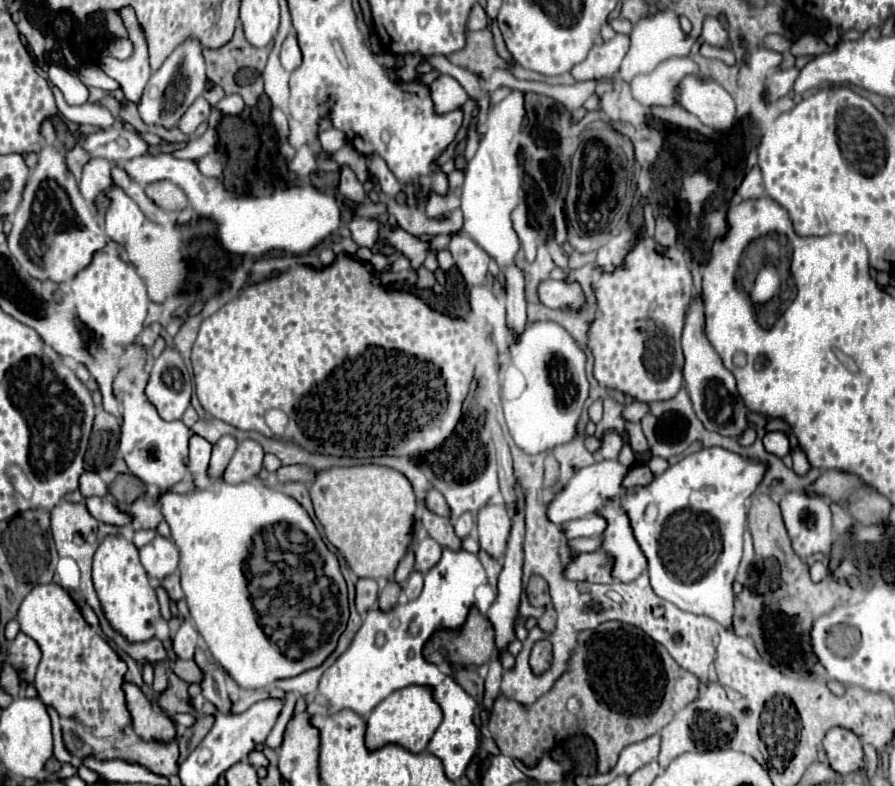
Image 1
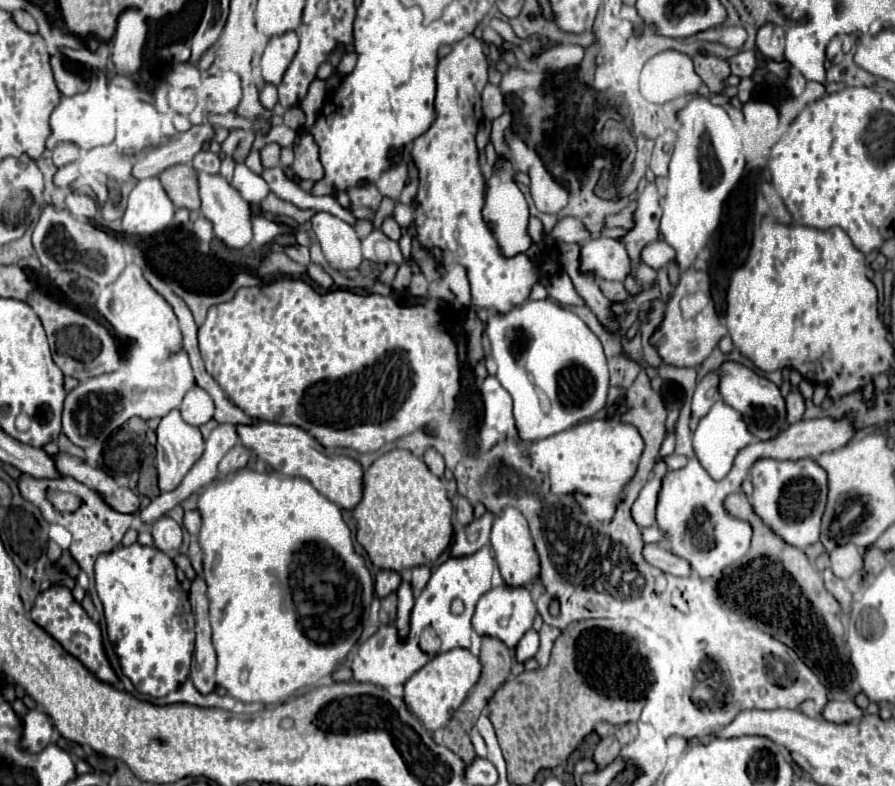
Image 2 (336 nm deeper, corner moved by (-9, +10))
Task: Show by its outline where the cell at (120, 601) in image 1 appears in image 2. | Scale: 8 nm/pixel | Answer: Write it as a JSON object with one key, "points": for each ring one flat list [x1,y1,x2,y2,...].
{"points":[[134,543,130,547,120,545,112,553,104,553,96,559,94,576,98,597,104,605,106,633,114,643,122,673,132,681,136,691,150,697,164,697,170,691,176,691,190,673,195,646,195,622,188,597,180,581,176,579,174,561,156,547,144,547,140,543]]}

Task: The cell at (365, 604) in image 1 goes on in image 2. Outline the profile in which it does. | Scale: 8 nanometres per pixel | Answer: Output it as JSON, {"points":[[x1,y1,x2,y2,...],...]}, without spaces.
{"points":[[378,571,376,573,376,585,374,585,376,595,386,597,386,595,394,593,398,589,400,581,402,581,400,573,396,573,396,571]]}

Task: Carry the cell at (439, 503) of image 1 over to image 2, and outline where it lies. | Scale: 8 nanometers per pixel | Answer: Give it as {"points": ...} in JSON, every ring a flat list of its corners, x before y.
{"points":[[462,495,454,497,454,509,456,509,456,519,462,525,468,525,474,519,474,509,472,509,472,505]]}

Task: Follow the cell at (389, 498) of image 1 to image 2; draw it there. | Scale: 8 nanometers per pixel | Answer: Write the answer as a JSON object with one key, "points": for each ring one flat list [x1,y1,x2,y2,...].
{"points":[[394,449,378,457,364,473,364,497,360,505,352,511,352,515,358,523,356,539,366,549,370,561,380,569,392,569,402,573,410,567,432,565,448,549,454,533,452,511,452,501,446,497,446,487,442,479,432,475,426,463,414,457,410,451]]}

